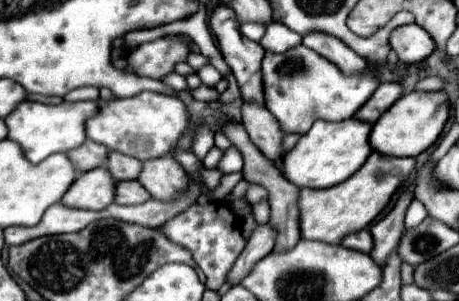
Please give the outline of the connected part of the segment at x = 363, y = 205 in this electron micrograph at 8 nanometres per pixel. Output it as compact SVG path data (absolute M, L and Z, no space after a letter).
M372 151L364 167L340 185L328 189L300 189L300 231L304 239L340 243L344 235L368 227L390 203L392 195L410 179L414 157L390 157Z

